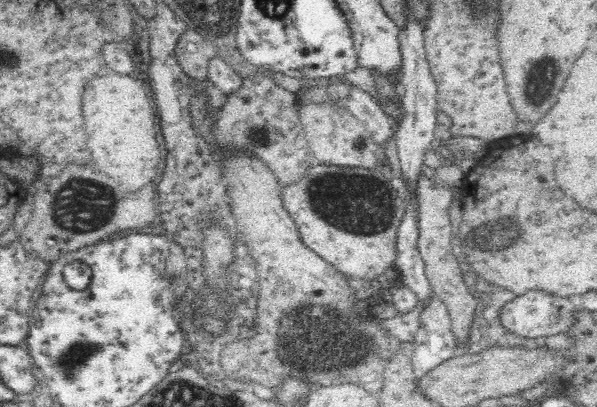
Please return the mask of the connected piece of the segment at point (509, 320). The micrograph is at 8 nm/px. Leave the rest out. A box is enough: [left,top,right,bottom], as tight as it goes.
[500,290,576,340]

